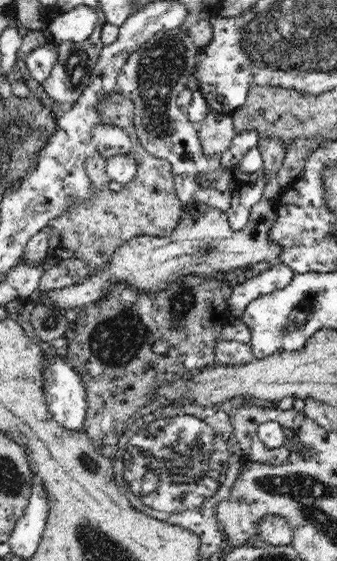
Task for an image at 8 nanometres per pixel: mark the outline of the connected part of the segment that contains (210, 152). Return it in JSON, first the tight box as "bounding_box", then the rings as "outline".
{"bounding_box":[198,112,235,158],"outline":[[[211,112],[201,122],[198,138],[206,156],[220,158],[235,136],[231,114]]]}

